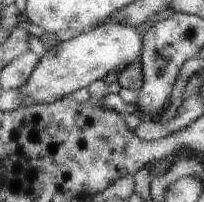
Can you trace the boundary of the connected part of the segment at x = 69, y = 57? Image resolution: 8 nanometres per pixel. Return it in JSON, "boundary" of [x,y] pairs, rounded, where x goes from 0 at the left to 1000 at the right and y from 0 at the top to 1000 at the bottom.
{"boundary":[[[529,99],[451,149],[240,243],[147,401],[83,446],[113,465],[132,520],[279,505],[348,460],[373,460],[510,391],[539,351],[588,361],[618,327],[676,302],[701,213],[706,183],[686,173],[667,129]]]}

